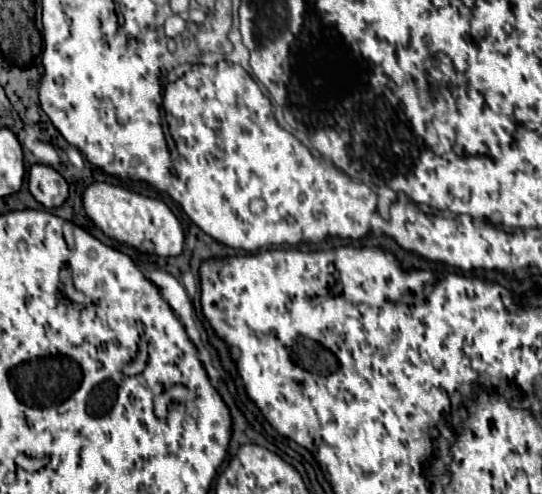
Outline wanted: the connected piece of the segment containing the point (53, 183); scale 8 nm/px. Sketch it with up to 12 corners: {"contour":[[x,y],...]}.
{"contour":[[47,164],[29,170],[29,192],[45,208],[67,198],[65,178]]}

